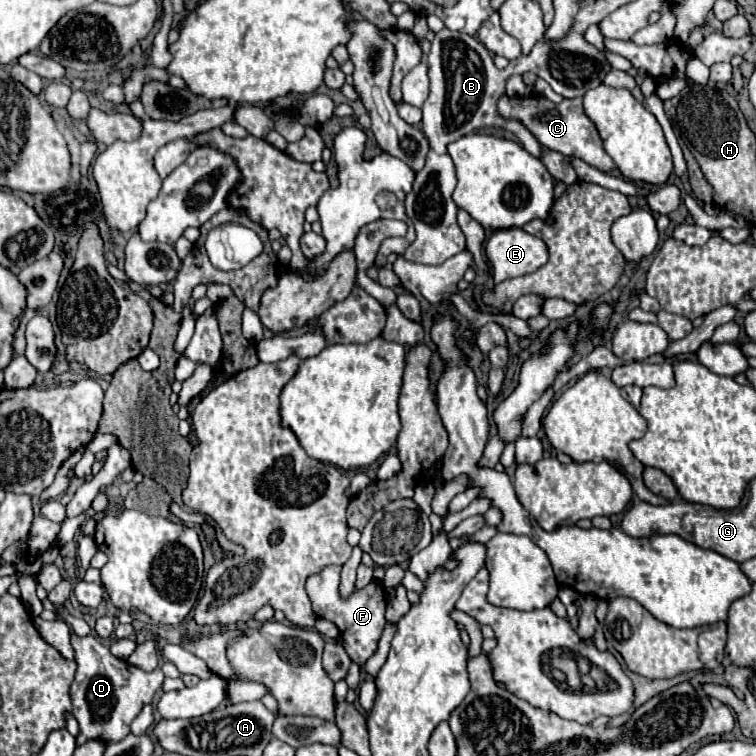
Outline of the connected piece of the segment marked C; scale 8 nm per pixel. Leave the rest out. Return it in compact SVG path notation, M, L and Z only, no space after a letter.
M507 93L501 95L501 99L497 101L497 115L505 117L505 119L515 119L519 123L523 123L531 135L545 147L551 151L559 151L561 155L567 157L579 157L585 163L589 163L591 167L609 173L615 163L613 159L605 153L601 137L597 133L595 123L585 115L581 99L563 99L559 105L541 97L541 95L529 95L529 97L509 97Z

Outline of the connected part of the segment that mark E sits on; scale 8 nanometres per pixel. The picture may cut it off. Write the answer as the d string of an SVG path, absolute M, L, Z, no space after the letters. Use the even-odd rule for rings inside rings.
M519 227L493 231L487 239L485 253L491 263L495 283L533 273L549 261L547 245Z

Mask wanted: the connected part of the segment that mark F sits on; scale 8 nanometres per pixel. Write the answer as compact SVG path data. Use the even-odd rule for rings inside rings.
M329 565L323 571L309 575L305 581L305 589L311 599L315 615L323 617L327 621L333 621L339 627L345 651L349 653L349 657L353 661L363 665L377 651L377 643L379 643L383 627L385 627L385 605L387 605L385 589L379 583L369 583L365 589L355 591L349 597L341 597L339 573L341 573L339 565Z

